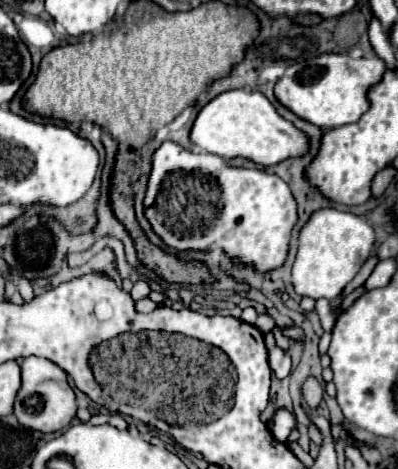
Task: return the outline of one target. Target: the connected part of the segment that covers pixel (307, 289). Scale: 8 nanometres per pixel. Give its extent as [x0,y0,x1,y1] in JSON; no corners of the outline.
[293,207,375,299]

